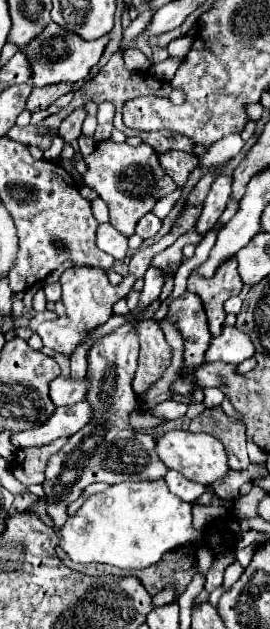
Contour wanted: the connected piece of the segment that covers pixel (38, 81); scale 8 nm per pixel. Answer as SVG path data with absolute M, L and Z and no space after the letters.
M50 23L44 33L40 33L26 49L24 53L30 59L32 65L32 85L36 87L44 87L44 85L52 85L52 83L60 83L60 81L70 81L70 83L78 83L84 81L90 73L90 69L98 63L98 59L102 57L102 51L106 47L106 43L110 41L108 37L100 37L96 41L86 41L82 37L78 37L76 33L66 33L64 29L60 29L60 25Z

